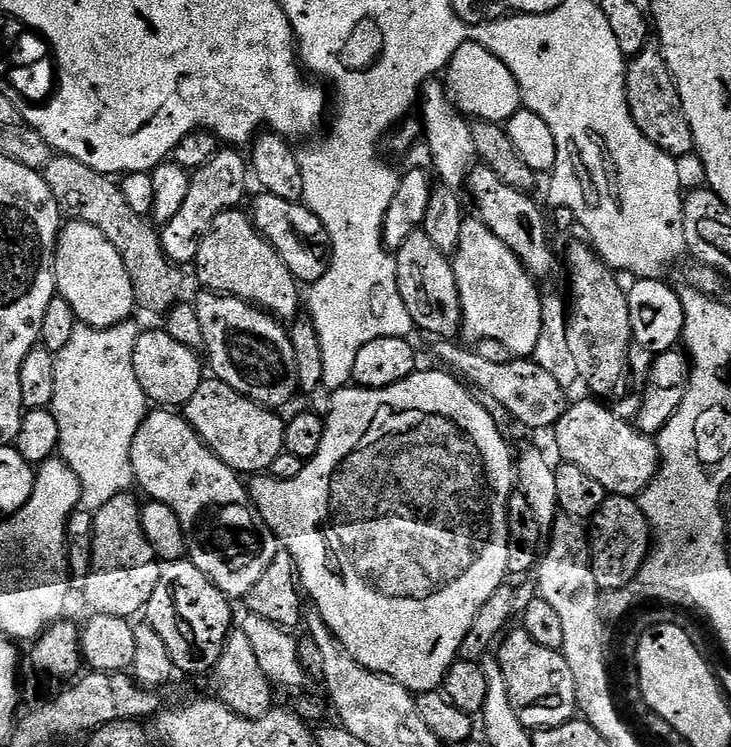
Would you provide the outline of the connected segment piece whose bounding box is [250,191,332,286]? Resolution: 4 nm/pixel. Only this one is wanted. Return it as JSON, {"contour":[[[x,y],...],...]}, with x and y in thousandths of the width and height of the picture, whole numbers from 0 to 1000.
{"contour":[[[357,256],[342,277],[345,299],[375,329],[378,339],[404,367],[406,376],[425,383],[446,367],[454,352],[454,325],[446,303],[409,268],[391,269],[369,257]]]}

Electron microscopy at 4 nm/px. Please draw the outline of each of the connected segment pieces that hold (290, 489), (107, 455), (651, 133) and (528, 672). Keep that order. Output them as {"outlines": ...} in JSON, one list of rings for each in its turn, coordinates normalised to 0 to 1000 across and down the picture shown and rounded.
{"outlines":[[[[569,495],[564,502],[550,510],[544,510],[539,515],[534,515],[531,519],[477,517],[456,523],[454,546],[449,550],[449,556],[443,562],[443,585],[439,589],[439,596],[435,597],[432,610],[417,620],[413,635],[408,635],[408,640],[397,640],[395,643],[380,643],[371,635],[350,635],[343,639],[345,648],[342,643],[345,671],[347,671],[350,680],[354,681],[367,701],[367,708],[378,714],[387,738],[398,742],[399,750],[405,755],[405,768],[410,778],[412,788],[420,795],[420,799],[423,795],[428,806],[432,807],[428,809],[431,818],[438,821],[438,826],[446,833],[449,842],[464,854],[465,863],[495,892],[501,892],[508,900],[518,900],[521,905],[528,905],[531,909],[544,913],[565,929],[595,926],[606,917],[607,904],[616,897],[618,888],[628,880],[632,859],[637,854],[637,849],[643,843],[643,838],[648,833],[654,817],[659,817],[665,811],[665,801],[670,801],[670,795],[676,795],[676,790],[685,787],[698,771],[695,763],[695,673],[703,657],[703,605],[700,608],[699,602],[695,601],[695,594],[689,590],[691,580],[679,569],[673,556],[657,542],[655,534],[650,529],[644,530],[633,519],[636,515],[622,502],[614,501],[607,495],[601,497],[576,498],[576,495]]],[[[171,431],[153,439],[126,439],[120,434],[105,432],[96,458],[75,473],[74,533],[68,549],[79,560],[79,605],[96,629],[101,629],[109,647],[111,676],[120,683],[138,680],[150,667],[176,657],[183,648],[181,593],[183,581],[189,581],[189,570],[205,550],[205,537],[189,511],[189,501],[183,501],[183,463],[193,446],[193,440],[183,435]]],[[[902,63],[881,64],[856,86],[859,104],[859,138],[865,142],[867,163],[911,206],[930,210],[949,203],[952,191],[944,163],[936,151],[933,131],[919,107],[919,95]]],[[[715,839],[703,841],[683,858],[681,882],[687,908],[692,908],[698,940],[706,948],[709,961],[724,977],[773,969],[789,957],[791,944],[785,902],[780,902],[780,892],[772,884],[770,871],[759,873],[747,865],[736,865],[736,859],[731,859],[731,854],[725,854],[725,849]]]]}

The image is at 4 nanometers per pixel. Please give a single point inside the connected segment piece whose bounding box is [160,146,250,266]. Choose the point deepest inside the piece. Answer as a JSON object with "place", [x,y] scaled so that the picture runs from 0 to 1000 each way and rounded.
{"place":[300,249]}

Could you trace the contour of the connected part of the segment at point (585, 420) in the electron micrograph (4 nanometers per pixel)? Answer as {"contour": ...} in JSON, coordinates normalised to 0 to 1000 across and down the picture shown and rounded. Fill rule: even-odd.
{"contour":[[[815,533],[803,534],[793,535],[789,541],[778,539],[758,570],[765,614],[773,621],[802,629],[802,635],[807,635],[807,640],[817,645],[824,645],[824,651],[836,663],[874,665],[892,647],[897,628],[903,624],[899,590],[839,548],[837,553],[826,542],[830,539]]]}

